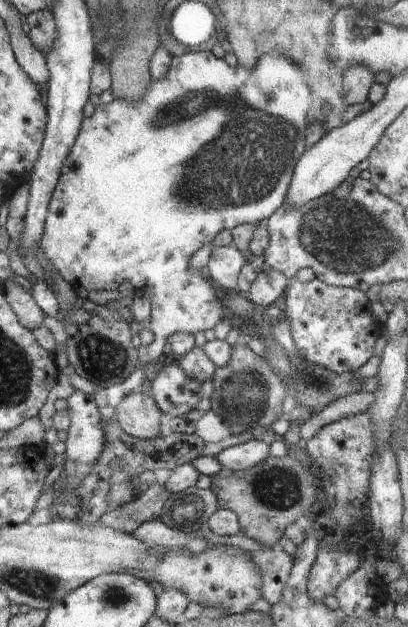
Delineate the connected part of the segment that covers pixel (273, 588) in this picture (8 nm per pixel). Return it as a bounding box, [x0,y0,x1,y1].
[249,547,294,605]

